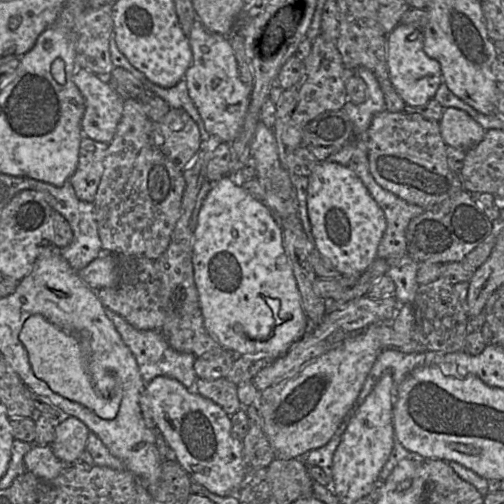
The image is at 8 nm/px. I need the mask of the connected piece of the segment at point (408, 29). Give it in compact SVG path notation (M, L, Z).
M399 23L387 35L387 66L394 89L407 105L413 107L423 106L433 99L442 82L439 62L424 52L422 28L412 25Z

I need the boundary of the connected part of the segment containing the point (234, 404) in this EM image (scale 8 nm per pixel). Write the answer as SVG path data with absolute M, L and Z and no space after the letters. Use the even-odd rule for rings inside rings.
M226 378L216 380L196 379L197 393L218 404L229 416L242 408L237 395L237 385Z

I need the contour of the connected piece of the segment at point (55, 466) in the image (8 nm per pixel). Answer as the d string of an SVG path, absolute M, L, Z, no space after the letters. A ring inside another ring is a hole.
M33 444L23 461L26 471L46 480L56 478L67 467L54 455L50 445Z

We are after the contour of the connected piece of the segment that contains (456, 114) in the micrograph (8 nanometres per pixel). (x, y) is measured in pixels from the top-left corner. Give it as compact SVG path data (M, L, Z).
M451 107L444 109L439 126L446 145L465 152L479 144L486 133L467 112Z

